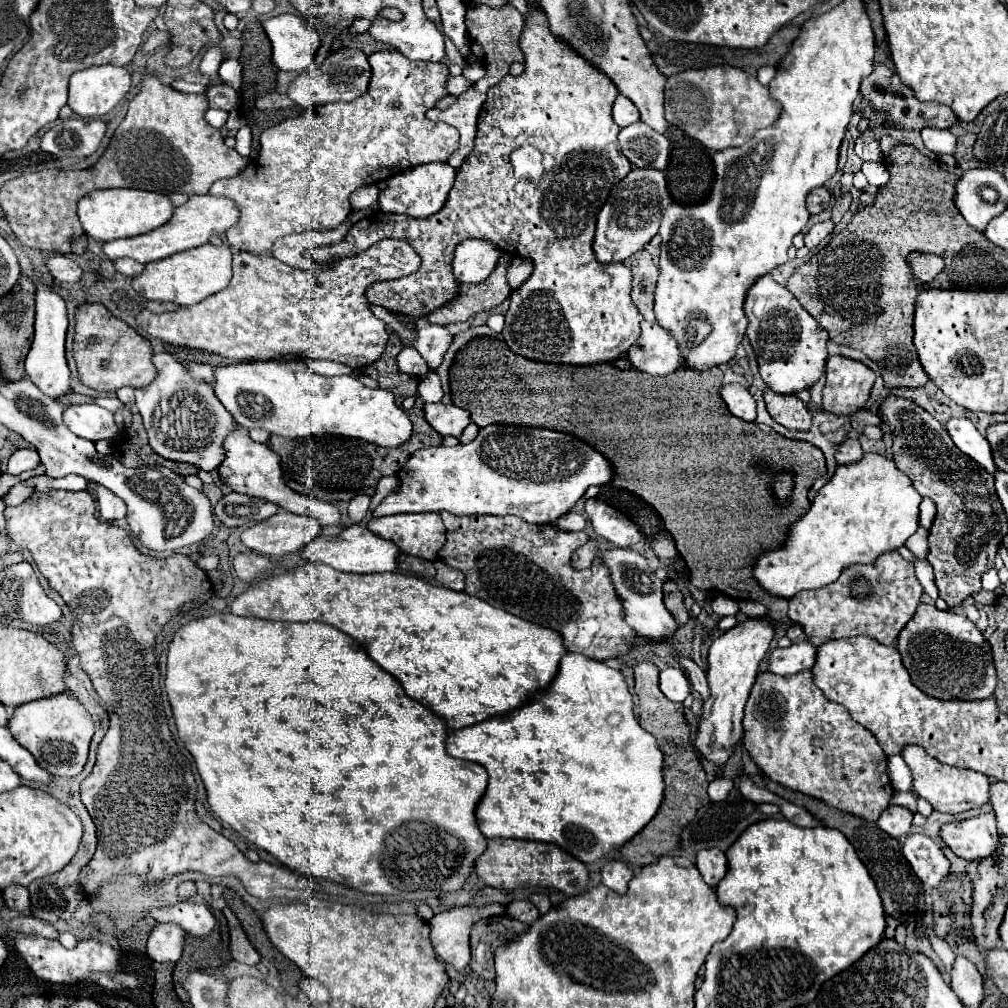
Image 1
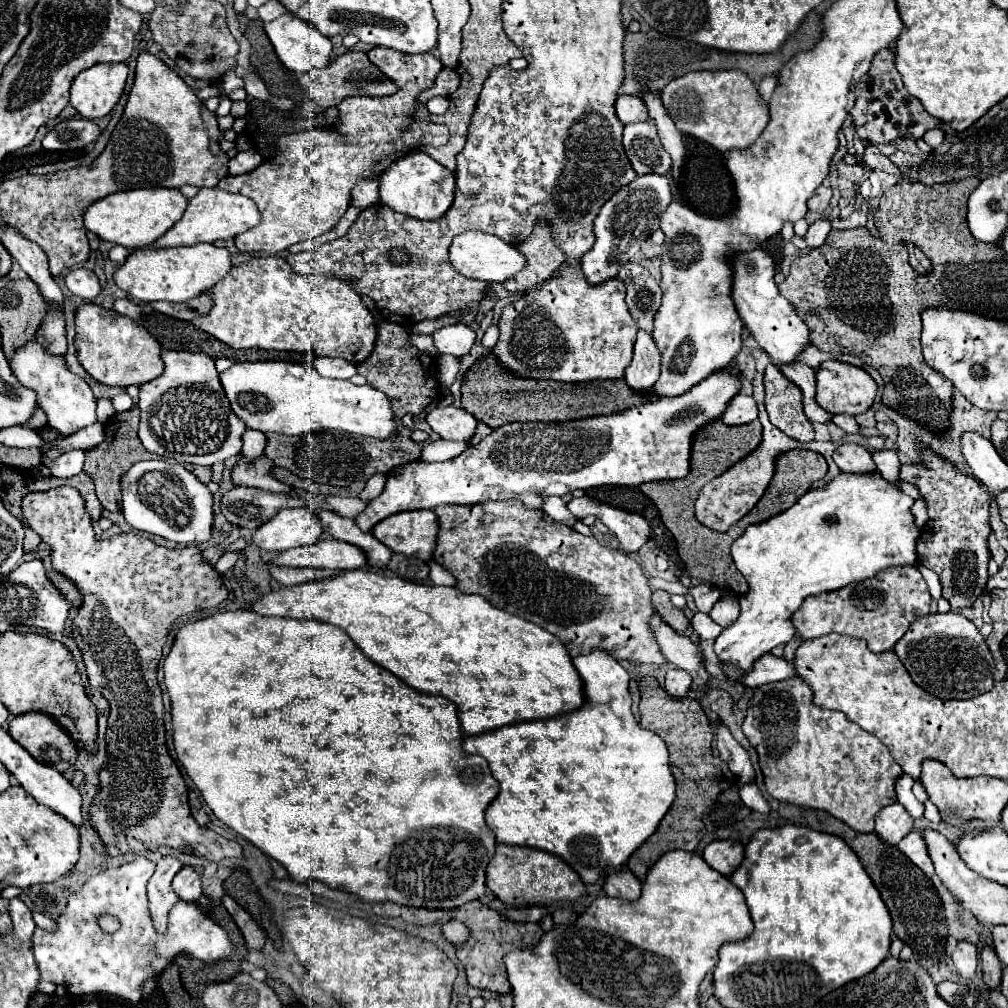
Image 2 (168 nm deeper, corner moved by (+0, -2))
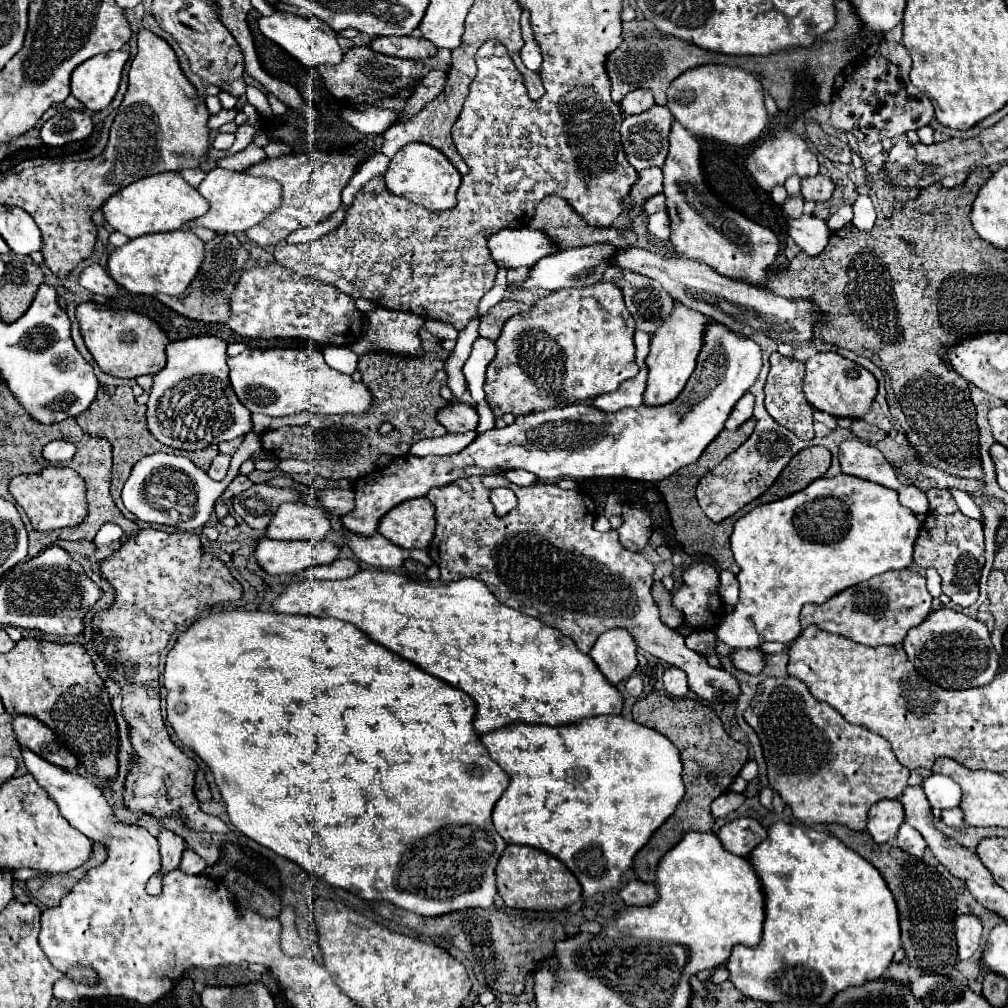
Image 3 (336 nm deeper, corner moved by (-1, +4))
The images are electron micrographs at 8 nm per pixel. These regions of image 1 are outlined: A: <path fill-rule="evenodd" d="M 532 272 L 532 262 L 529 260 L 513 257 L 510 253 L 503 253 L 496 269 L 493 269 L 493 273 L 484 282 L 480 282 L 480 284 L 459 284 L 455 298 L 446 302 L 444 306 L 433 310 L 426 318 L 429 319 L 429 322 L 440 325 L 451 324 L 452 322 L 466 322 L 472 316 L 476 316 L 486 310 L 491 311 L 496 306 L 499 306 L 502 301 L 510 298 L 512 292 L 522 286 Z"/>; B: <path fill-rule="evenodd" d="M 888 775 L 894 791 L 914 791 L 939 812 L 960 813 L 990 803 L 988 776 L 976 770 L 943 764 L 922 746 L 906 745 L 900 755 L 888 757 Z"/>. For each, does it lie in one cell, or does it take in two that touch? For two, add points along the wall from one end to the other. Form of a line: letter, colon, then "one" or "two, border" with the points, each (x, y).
A: two, border (514, 257), (506, 271), (507, 284), (513, 290)
B: two, border (900, 754), (909, 770), (913, 790)

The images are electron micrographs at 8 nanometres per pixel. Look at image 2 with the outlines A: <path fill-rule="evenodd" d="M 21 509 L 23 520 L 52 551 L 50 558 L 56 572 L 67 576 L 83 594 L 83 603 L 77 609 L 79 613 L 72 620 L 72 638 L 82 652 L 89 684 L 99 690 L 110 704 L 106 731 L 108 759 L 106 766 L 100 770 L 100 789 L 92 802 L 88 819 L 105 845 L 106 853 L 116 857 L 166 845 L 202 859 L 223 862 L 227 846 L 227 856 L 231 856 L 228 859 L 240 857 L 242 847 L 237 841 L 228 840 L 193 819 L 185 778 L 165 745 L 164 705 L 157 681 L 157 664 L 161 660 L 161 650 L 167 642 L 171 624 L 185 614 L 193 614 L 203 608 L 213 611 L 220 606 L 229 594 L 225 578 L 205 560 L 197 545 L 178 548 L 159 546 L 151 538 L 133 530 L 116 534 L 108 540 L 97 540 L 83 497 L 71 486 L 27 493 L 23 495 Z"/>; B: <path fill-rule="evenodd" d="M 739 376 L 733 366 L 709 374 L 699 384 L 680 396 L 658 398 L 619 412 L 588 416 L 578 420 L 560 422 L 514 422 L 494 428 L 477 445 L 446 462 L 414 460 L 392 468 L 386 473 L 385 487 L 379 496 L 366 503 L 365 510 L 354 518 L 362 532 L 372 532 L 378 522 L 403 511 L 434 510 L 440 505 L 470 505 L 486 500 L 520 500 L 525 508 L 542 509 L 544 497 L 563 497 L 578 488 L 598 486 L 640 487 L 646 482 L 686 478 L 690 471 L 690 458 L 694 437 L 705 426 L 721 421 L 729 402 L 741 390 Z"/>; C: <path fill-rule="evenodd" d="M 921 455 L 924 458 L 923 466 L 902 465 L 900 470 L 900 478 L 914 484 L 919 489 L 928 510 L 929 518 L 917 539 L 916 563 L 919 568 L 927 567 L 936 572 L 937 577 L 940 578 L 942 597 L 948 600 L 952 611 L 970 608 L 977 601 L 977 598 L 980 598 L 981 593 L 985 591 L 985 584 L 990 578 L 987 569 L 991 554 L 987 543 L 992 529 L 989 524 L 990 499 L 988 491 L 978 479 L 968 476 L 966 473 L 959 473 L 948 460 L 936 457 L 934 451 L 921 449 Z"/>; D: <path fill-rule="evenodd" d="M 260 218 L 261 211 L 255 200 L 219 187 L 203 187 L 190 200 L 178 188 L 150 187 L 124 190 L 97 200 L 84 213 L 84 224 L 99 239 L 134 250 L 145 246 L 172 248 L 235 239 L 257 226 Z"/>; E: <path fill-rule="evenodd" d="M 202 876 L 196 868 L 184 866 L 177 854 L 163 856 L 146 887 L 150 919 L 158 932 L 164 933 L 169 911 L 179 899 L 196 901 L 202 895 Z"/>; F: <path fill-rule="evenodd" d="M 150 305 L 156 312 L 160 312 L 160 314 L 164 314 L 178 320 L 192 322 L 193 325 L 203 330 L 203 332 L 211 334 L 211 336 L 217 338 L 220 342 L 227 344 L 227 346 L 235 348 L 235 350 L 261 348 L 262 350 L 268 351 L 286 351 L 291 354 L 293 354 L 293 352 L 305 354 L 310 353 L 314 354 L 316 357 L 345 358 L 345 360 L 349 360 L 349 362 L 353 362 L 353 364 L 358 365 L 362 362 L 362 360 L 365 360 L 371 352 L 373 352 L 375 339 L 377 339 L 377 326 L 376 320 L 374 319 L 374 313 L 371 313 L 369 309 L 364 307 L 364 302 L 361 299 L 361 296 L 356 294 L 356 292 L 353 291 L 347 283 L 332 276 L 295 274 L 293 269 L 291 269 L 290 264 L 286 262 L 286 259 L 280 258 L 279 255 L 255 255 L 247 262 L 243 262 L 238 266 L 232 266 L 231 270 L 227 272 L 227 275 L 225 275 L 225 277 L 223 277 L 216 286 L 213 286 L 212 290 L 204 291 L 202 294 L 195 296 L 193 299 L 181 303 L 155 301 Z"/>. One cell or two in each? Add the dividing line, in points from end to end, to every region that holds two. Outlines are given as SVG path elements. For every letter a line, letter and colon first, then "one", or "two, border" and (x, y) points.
A: one
B: one
C: one
D: two, border (189, 200), (180, 218), (149, 245)
E: two, border (184, 867), (171, 881), (172, 889), (180, 898)
F: two, border (211, 290), (212, 305), (209, 310), (204, 315), (197, 316), (190, 321)

